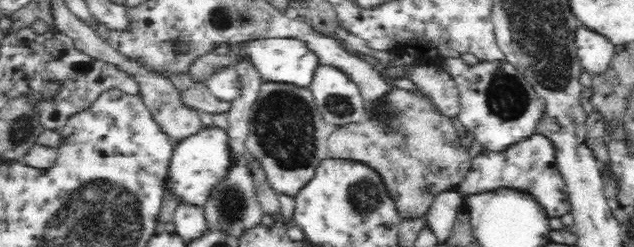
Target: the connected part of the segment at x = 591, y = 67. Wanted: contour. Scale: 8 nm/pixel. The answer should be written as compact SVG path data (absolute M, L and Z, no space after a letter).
M580 24L574 30L574 38L582 68L588 73L602 72L612 58L614 43L610 42L607 36L588 28L585 24Z

